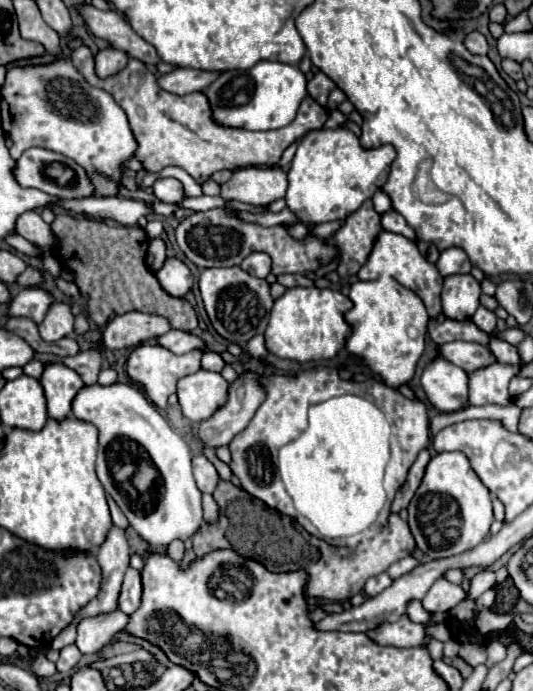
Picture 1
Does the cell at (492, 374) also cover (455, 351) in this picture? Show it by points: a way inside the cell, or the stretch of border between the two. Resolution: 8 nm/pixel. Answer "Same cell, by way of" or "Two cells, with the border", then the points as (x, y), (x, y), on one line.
Two cells, with the border (469, 375), (474, 370), (480, 369), (481, 367), (486, 367), (487, 365), (494, 363), (496, 360)

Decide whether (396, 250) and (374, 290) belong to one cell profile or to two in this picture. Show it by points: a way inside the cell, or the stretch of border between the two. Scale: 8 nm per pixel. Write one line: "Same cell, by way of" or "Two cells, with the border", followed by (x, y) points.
Two cells, with the border (360, 280), (370, 281), (382, 276), (393, 277), (394, 280), (408, 287), (421, 298), (430, 318)

